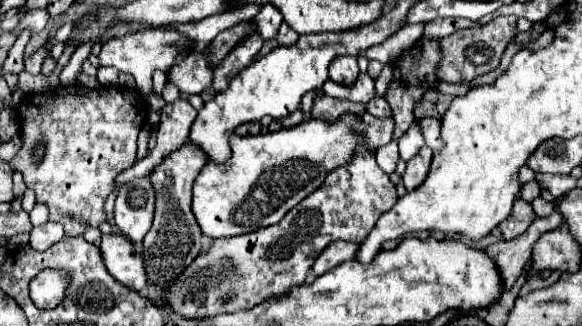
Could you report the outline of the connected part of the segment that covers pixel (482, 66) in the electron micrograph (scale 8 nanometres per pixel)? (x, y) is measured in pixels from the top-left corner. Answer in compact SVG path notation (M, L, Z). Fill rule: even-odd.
M497 17L487 25L473 27L473 29L459 29L453 35L441 39L439 43L441 43L443 61L437 67L439 79L443 79L445 83L469 83L475 77L497 69L505 47L515 39L515 35L517 35L517 19Z

